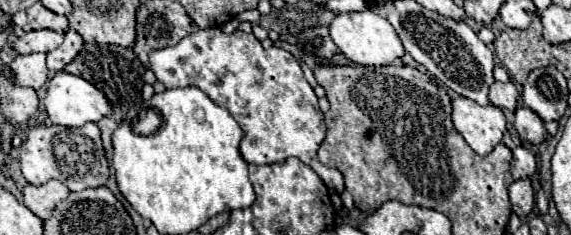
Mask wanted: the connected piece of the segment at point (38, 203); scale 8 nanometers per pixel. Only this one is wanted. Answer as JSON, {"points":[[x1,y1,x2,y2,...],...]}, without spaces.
{"points":[[47,181,45,185,27,185,23,191,23,203,27,209,31,209,37,217,47,219,51,217,57,203,67,199,69,189,61,181]]}

